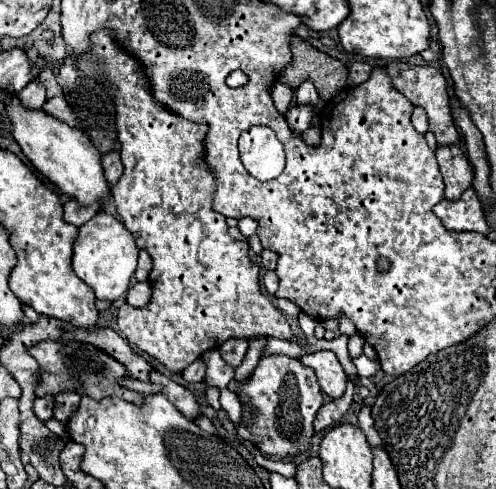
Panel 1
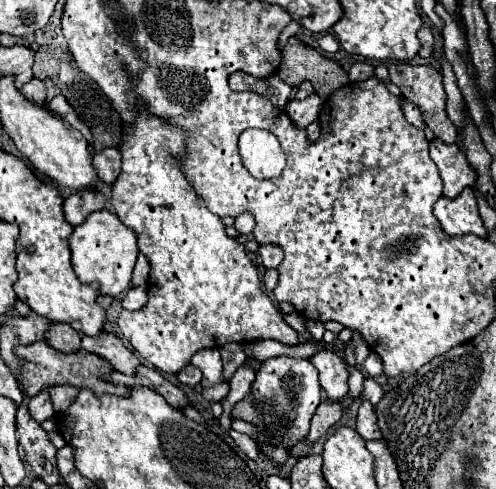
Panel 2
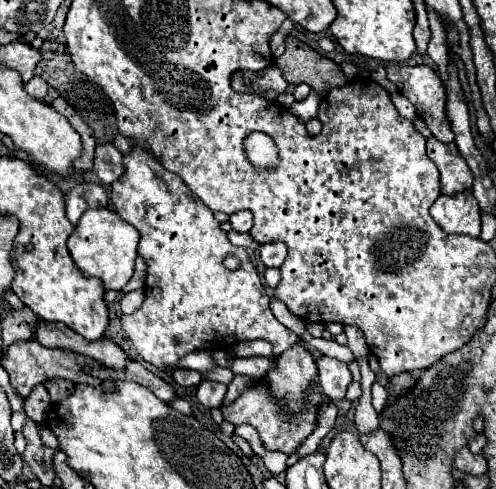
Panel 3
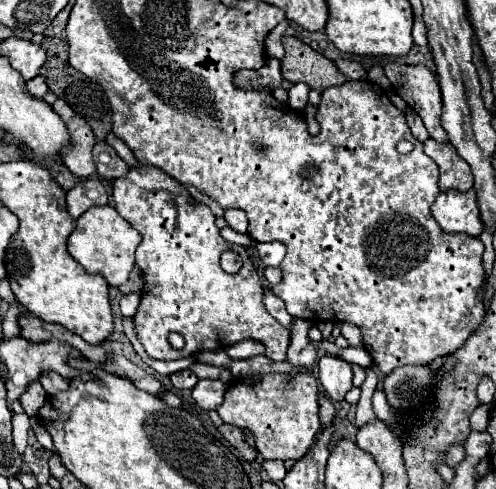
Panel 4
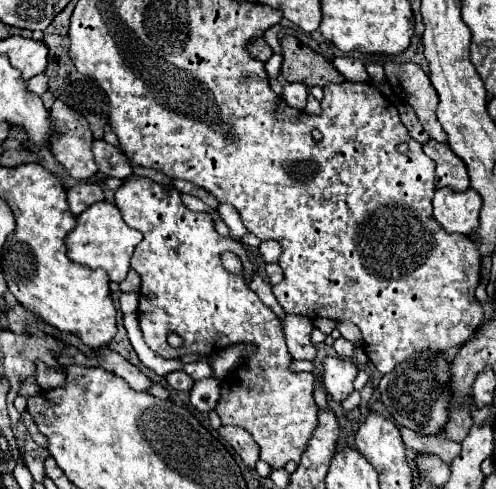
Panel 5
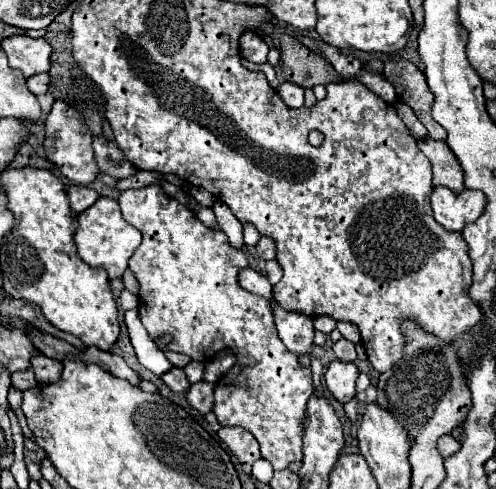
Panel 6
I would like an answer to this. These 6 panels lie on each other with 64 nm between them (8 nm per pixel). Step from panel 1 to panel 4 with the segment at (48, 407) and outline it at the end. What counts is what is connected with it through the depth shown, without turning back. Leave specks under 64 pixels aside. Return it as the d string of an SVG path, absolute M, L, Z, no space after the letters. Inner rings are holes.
M34 380L34 384L30 384L24 390L24 396L20 396L24 412L28 416L36 416L38 408L44 404L44 400L46 400L46 392L44 392L44 388L42 388L42 384L38 380Z

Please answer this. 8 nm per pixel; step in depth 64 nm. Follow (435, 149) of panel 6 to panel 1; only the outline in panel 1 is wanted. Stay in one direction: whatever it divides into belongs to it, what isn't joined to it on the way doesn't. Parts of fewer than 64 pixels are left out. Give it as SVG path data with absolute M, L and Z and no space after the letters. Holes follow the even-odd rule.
M456 144L452 146L438 146L436 160L440 166L440 174L446 184L446 198L458 200L464 190L472 186L474 170L464 154L464 150Z

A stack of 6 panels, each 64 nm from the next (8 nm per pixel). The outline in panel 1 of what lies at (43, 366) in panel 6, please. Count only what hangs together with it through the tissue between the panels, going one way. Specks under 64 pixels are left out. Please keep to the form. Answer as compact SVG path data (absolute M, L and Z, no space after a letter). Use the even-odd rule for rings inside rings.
M60 392L60 396L54 396L54 402L54 418L68 422L68 416L72 416L72 412L78 408L76 404L80 402L80 396L76 396L76 392Z

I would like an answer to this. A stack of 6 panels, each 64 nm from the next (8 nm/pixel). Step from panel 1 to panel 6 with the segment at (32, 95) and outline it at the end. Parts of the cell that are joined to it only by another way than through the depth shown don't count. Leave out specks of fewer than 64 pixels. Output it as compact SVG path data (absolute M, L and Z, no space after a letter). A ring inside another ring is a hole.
M36 74L32 78L28 78L28 90L32 90L36 96L46 94L48 92L48 84L50 84L50 76L48 74Z

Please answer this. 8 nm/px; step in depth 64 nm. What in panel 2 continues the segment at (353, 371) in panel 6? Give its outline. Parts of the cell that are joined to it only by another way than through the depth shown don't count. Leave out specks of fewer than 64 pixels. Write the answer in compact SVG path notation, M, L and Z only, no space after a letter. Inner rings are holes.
M318 352L310 358L310 362L320 372L320 386L328 394L330 400L340 400L348 394L348 368L344 360L340 360L334 352Z

